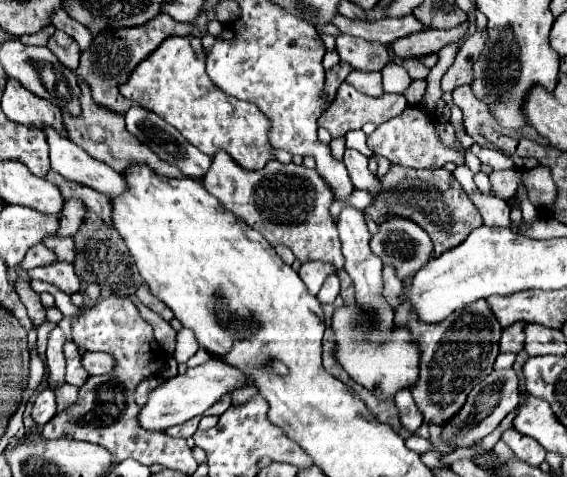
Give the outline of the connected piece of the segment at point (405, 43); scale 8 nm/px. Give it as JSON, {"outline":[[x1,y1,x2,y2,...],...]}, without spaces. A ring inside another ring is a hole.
{"outline":[[464,21,450,31,422,29,422,33,410,33,410,37,400,37,398,41,392,41,390,47,402,59,416,59,428,53,438,53,450,41,460,41,466,35,468,27,469,22]]}

